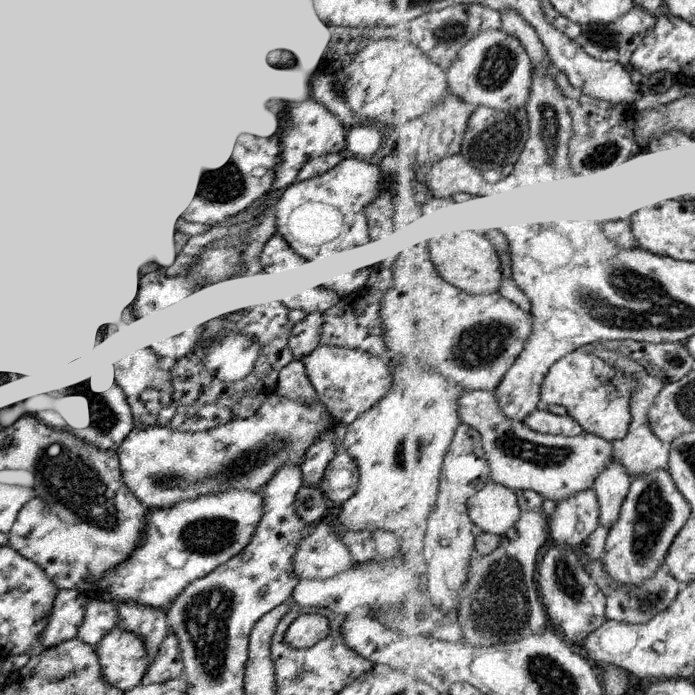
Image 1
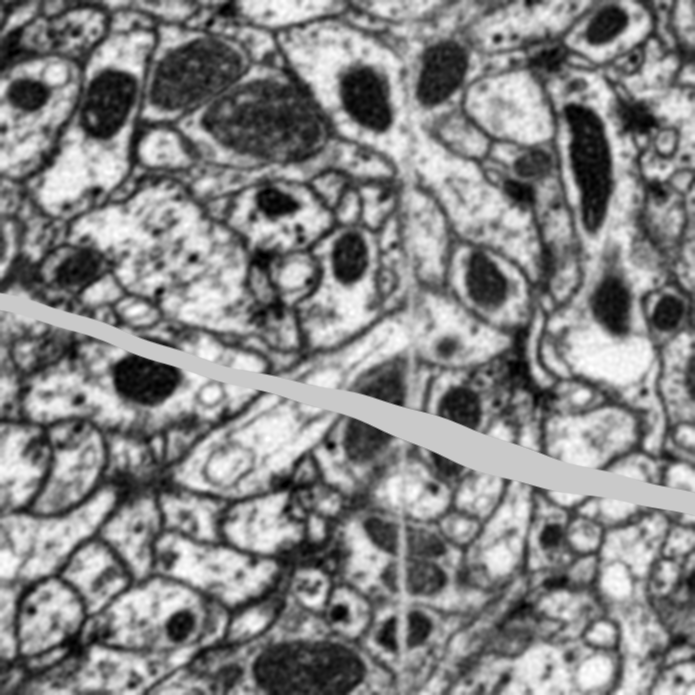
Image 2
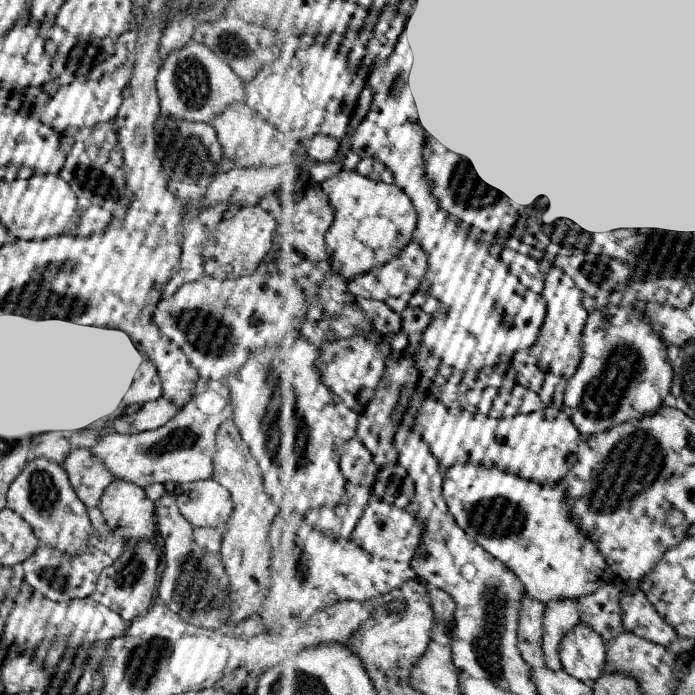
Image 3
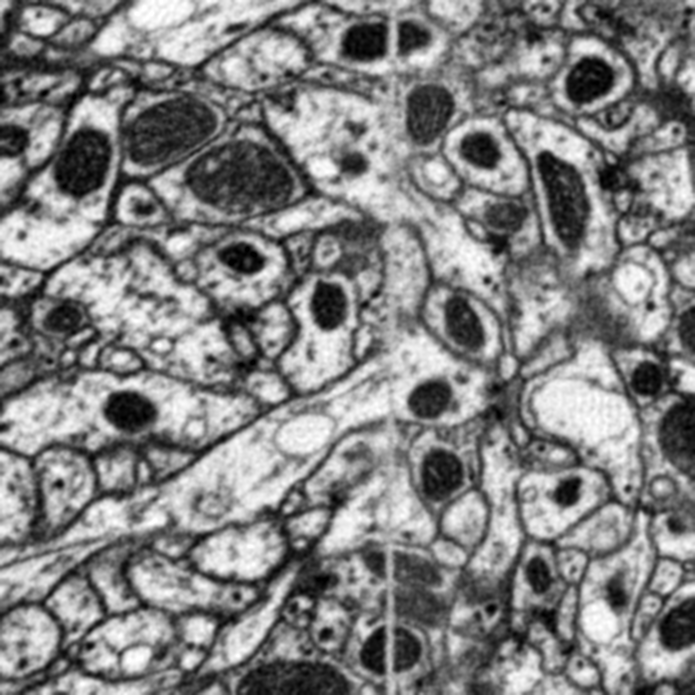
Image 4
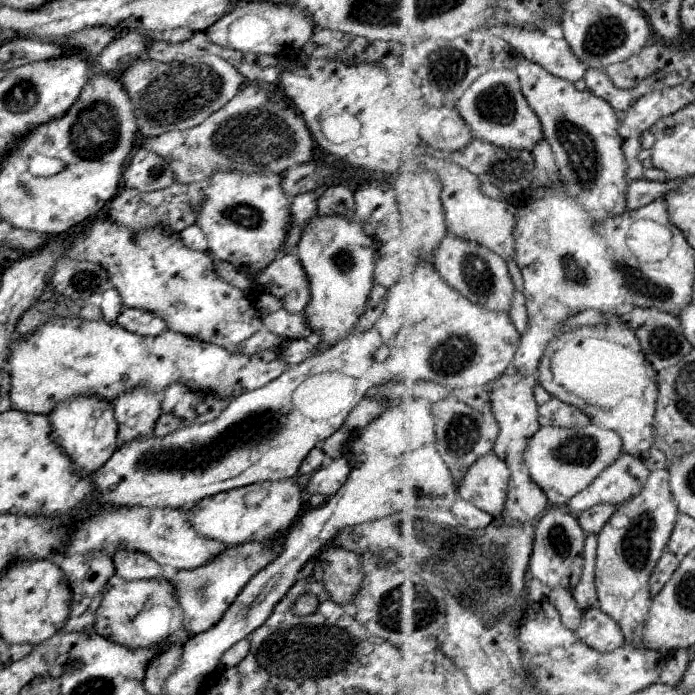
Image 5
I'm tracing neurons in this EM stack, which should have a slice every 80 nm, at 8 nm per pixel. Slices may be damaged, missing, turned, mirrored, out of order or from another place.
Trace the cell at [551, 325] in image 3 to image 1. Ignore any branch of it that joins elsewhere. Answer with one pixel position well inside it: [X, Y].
[134, 368]

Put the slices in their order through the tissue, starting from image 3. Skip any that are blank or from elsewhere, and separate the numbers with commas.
3, 1, 5, 4, 2

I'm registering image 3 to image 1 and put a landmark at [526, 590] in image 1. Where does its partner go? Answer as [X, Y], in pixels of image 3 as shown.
[173, 576]

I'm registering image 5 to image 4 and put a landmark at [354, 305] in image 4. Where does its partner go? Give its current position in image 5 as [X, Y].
[371, 265]

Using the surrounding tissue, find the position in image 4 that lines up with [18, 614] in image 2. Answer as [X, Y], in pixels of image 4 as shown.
[2, 640]

